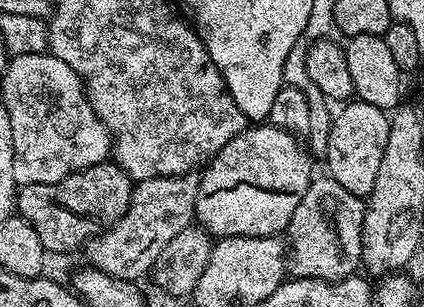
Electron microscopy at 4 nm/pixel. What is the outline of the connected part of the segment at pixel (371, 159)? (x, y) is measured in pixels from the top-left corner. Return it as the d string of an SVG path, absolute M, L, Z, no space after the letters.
M359 100L349 101L337 110L340 111L328 130L327 173L338 180L346 192L354 192L354 196L367 199L382 164L382 152L386 152L386 140L390 136L389 115L382 108L374 108L374 104Z

